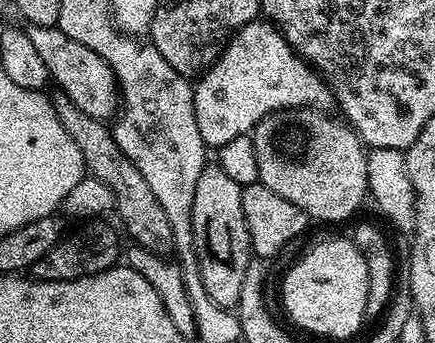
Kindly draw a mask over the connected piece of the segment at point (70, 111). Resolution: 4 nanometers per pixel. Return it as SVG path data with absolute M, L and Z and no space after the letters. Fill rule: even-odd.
M57 91L54 94L51 97L53 109L63 123L67 135L71 135L75 147L79 147L86 170L103 183L107 183L107 187L111 187L115 213L121 216L121 221L125 224L124 232L129 232L140 248L152 253L168 254L173 248L173 240L171 226L167 224L167 215L159 199L155 199L155 194L151 192L147 179L139 175L139 167L135 167L135 163L131 163L131 159L127 159L127 155L119 151L119 143L115 143L112 128L105 121L97 121L93 117L83 115L83 111L79 111L79 107L75 107L75 103L71 103L65 93Z

